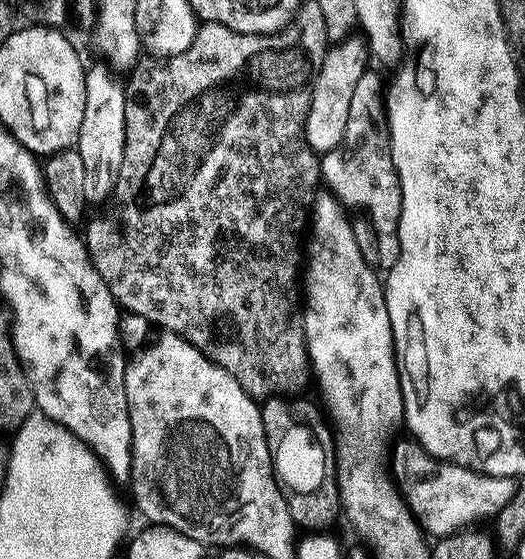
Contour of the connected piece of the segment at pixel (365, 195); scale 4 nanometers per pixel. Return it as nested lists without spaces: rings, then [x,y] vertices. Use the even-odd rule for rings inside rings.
[[[369,69],[358,77],[358,85],[352,87],[350,117],[346,121],[346,133],[334,149],[323,152],[320,159],[320,178],[323,186],[356,187],[356,203],[364,207],[367,222],[376,234],[379,266],[387,269],[398,261],[398,221],[402,209],[400,178],[392,160],[392,145],[388,137],[386,105],[382,100],[382,83],[375,69]]]

